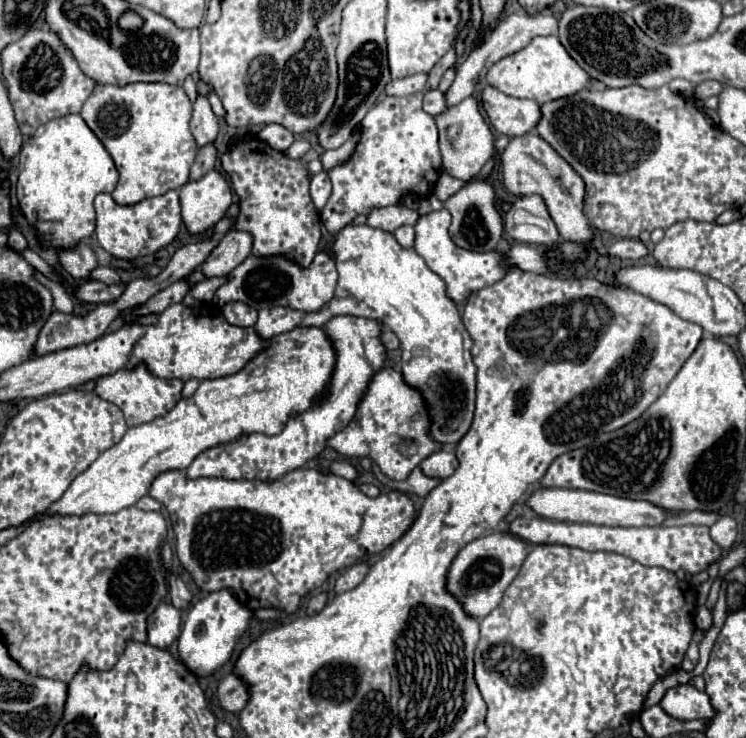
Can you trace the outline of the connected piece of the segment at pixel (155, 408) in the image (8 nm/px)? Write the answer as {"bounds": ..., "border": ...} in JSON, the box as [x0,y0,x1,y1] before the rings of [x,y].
{"bounds":[94,364,184,426],"border":[[[138,364],[132,370],[124,368],[114,374],[96,378],[94,392],[100,398],[116,404],[124,412],[128,426],[138,426],[138,422],[150,422],[150,420],[166,414],[168,410],[172,410],[176,406],[176,402],[182,398],[182,386],[184,386],[182,380],[162,380],[162,378],[150,374],[146,364]]]}

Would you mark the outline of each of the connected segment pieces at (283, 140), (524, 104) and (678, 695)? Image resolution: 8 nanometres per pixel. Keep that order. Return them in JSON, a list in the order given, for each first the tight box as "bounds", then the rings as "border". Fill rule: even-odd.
[{"bounds":[258,124,294,152],"border":[[[266,124],[258,132],[258,138],[264,140],[266,144],[270,144],[274,150],[280,150],[280,152],[284,152],[294,142],[294,134],[280,124]]]},{"bounds":[482,86,542,138],"border":[[[486,86],[482,92],[484,110],[492,122],[492,126],[510,138],[524,136],[534,130],[542,118],[540,104],[534,100],[512,98],[494,86]]]},{"bounds":[660,684,714,722],"border":[[[682,684],[666,690],[664,698],[660,700],[660,706],[668,716],[682,722],[696,720],[696,718],[710,720],[714,714],[708,696],[690,684]]]}]

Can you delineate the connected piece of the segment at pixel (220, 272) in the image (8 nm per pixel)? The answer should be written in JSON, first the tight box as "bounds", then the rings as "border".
{"bounds":[202,230,252,276],"border":[[[230,230],[222,242],[216,246],[216,250],[208,256],[208,262],[204,262],[202,272],[204,276],[226,276],[230,274],[244,258],[252,252],[252,234],[242,230]]]}

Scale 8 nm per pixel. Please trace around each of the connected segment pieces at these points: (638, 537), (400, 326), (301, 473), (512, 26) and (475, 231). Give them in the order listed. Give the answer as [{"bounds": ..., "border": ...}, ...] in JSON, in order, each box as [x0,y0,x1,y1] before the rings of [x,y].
[{"bounds":[510,518,722,574],"border":[[[516,518],[510,524],[512,534],[520,534],[530,544],[564,544],[576,546],[582,550],[606,550],[618,552],[632,560],[638,560],[644,566],[660,566],[666,570],[686,570],[690,574],[698,574],[706,570],[706,566],[722,556],[720,546],[710,538],[708,526],[654,526],[654,528],[610,528],[596,524],[572,524],[572,522],[556,522],[544,518]]]},{"bounds":[256,224,476,446],"border":[[[366,224],[360,226],[344,226],[336,234],[334,242],[334,256],[336,256],[336,268],[338,268],[338,286],[334,298],[318,312],[302,312],[294,308],[262,308],[258,314],[256,322],[256,332],[262,338],[272,338],[282,332],[290,332],[298,326],[316,326],[322,328],[328,318],[338,316],[338,314],[352,314],[352,316],[364,316],[364,318],[376,318],[384,322],[386,328],[390,328],[398,340],[400,340],[400,350],[402,350],[402,378],[408,386],[420,392],[424,398],[424,406],[430,418],[430,428],[428,434],[434,442],[446,446],[446,444],[458,444],[464,434],[470,430],[472,418],[474,418],[474,400],[476,400],[476,366],[472,362],[472,338],[462,324],[460,312],[456,304],[450,300],[446,294],[446,284],[444,280],[432,272],[426,262],[416,254],[414,248],[404,250],[390,232],[370,228]]]},{"bounds":[150,468,416,614],"border":[[[312,468],[288,472],[276,482],[236,482],[224,478],[190,480],[184,472],[170,470],[152,482],[150,496],[162,502],[170,512],[178,538],[178,558],[200,590],[214,592],[230,588],[236,600],[250,610],[276,608],[288,614],[296,612],[302,598],[310,590],[320,588],[330,574],[356,564],[366,554],[384,552],[408,530],[416,514],[412,500],[402,492],[368,498],[350,480],[334,474],[320,474]]]},{"bounds":[444,12,558,106],"border":[[[516,12],[516,14],[510,14],[508,18],[504,18],[494,28],[494,32],[486,38],[486,42],[480,48],[472,50],[470,56],[462,62],[462,66],[458,66],[458,74],[456,74],[452,86],[448,88],[448,92],[444,94],[446,106],[460,104],[464,98],[468,98],[474,92],[476,84],[486,76],[488,68],[492,64],[496,64],[500,58],[510,56],[510,54],[526,48],[532,42],[532,38],[536,38],[536,36],[550,36],[550,34],[558,34],[558,20],[552,14],[534,14],[532,16],[532,14],[526,14],[526,12]]]},{"bounds":[418,180,504,252],"border":[[[486,180],[468,182],[464,188],[460,188],[456,194],[452,194],[448,200],[438,200],[434,194],[426,196],[418,208],[420,214],[428,214],[432,210],[446,208],[452,214],[452,224],[448,228],[450,238],[456,246],[472,252],[490,252],[496,248],[498,240],[502,238],[504,226],[502,226],[502,214],[496,206],[496,194],[494,188]]]}]

